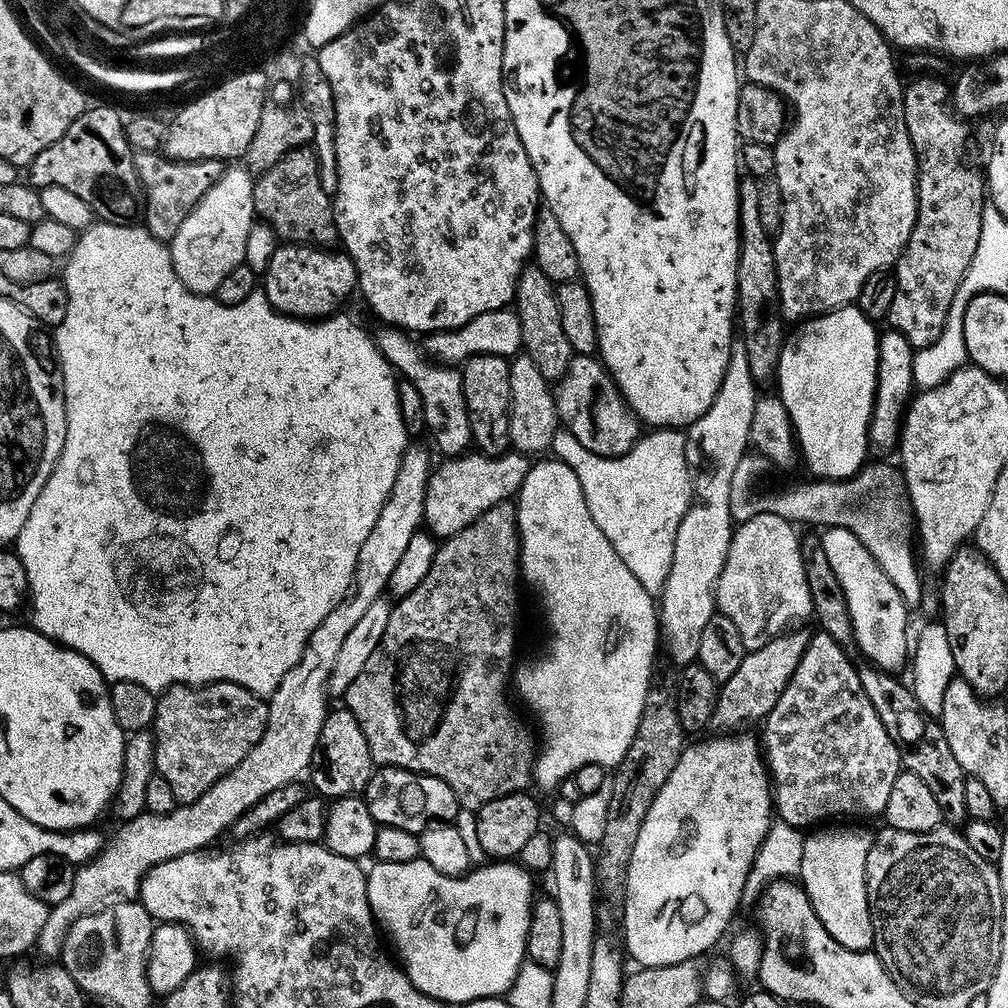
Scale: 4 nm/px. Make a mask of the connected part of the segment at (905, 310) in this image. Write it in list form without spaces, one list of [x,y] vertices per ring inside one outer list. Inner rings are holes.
[[[916,74],[911,78],[912,81],[904,84],[904,117],[916,155],[918,210],[914,230],[910,230],[910,238],[894,265],[896,289],[886,324],[889,329],[902,334],[910,346],[917,350],[938,341],[938,336],[946,326],[954,294],[970,267],[970,258],[974,258],[974,250],[978,247],[978,234],[982,234],[986,176],[981,165],[979,168],[968,153],[969,121],[956,115],[956,110],[950,103],[949,81],[939,80],[941,77],[936,74]]]

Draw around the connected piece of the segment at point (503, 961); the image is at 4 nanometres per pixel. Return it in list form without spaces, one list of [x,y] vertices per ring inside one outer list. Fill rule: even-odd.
[[[435,823],[425,832],[419,833],[420,838],[420,859],[410,862],[376,862],[373,868],[367,869],[368,878],[368,901],[372,907],[372,914],[376,918],[376,923],[381,929],[388,931],[388,936],[392,939],[392,944],[396,947],[395,955],[402,965],[404,972],[414,982],[422,994],[430,998],[439,1000],[445,1005],[460,1004],[467,1006],[471,1000],[487,1000],[489,998],[500,998],[508,991],[508,987],[514,982],[521,964],[526,960],[526,934],[530,928],[530,918],[532,917],[532,905],[534,895],[532,896],[532,876],[524,868],[519,868],[516,862],[484,862],[481,868],[476,868],[473,872],[468,872],[465,876],[460,876],[472,864],[472,852],[470,840],[463,836],[458,829],[452,828],[451,823]]]

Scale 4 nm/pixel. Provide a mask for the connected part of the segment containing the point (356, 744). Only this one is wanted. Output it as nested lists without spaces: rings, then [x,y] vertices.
[[[333,707],[322,722],[316,754],[312,758],[310,777],[313,786],[317,788],[313,789],[324,798],[360,796],[370,782],[373,771],[370,746],[366,742],[366,734],[362,734],[362,726],[358,726],[358,718],[354,718],[354,714],[350,714],[346,707]]]

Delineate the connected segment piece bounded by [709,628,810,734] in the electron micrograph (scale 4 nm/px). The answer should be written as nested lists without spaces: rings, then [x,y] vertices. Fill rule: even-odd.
[[[802,628],[790,630],[780,636],[771,639],[764,647],[753,648],[744,655],[742,663],[738,666],[737,673],[733,677],[721,683],[718,704],[709,727],[716,732],[731,733],[749,723],[763,721],[775,702],[781,697],[782,690],[794,674],[802,654],[809,644],[810,634],[802,631]]]

